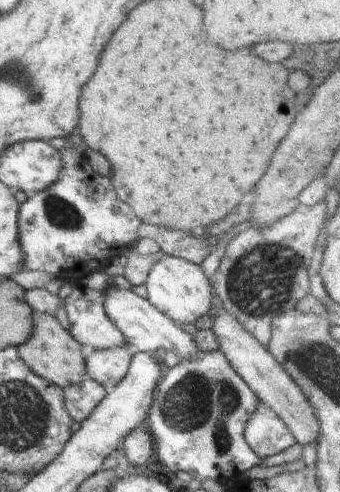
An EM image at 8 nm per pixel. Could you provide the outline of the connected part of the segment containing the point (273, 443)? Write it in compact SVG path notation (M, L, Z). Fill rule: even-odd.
M262 402L257 404L257 409L244 429L248 446L263 460L285 451L296 443L284 419Z

